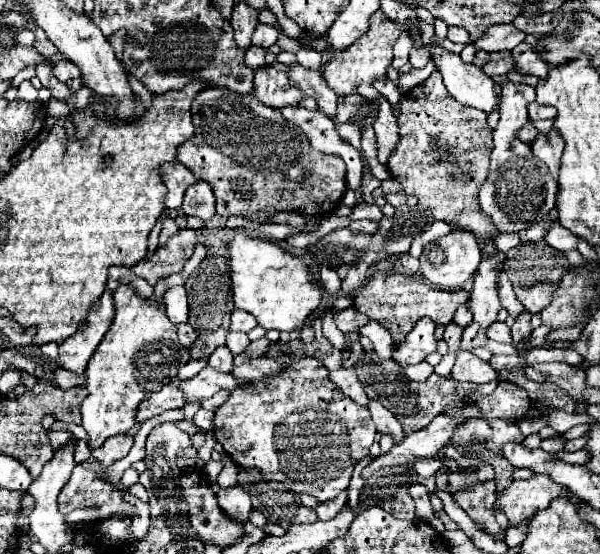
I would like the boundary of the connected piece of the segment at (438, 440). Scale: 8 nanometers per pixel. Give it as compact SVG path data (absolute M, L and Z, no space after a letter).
M436 416L426 428L412 432L400 444L394 444L390 452L372 458L372 462L362 470L362 480L366 482L372 472L384 466L400 466L400 464L414 464L422 458L434 458L440 448L444 448L452 436L456 424L462 424L464 418L448 418Z

